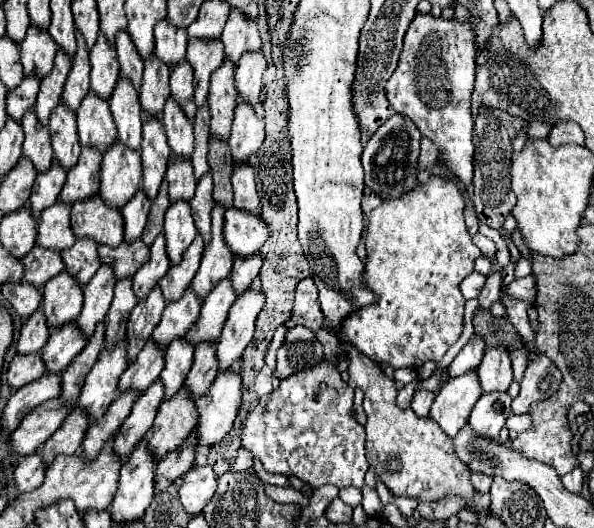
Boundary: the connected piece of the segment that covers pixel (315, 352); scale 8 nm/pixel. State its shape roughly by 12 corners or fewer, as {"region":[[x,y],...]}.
{"region":[[296,325],[276,351],[286,379],[324,359],[316,333]]}

